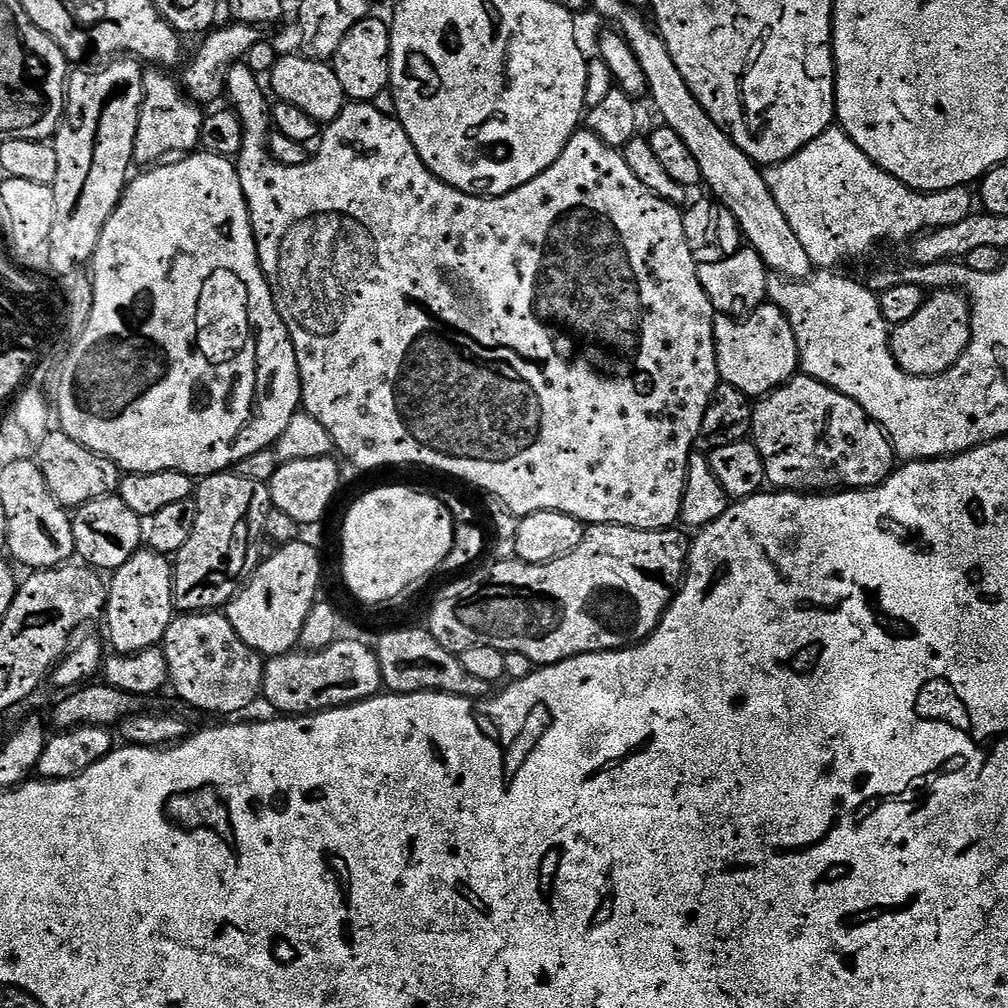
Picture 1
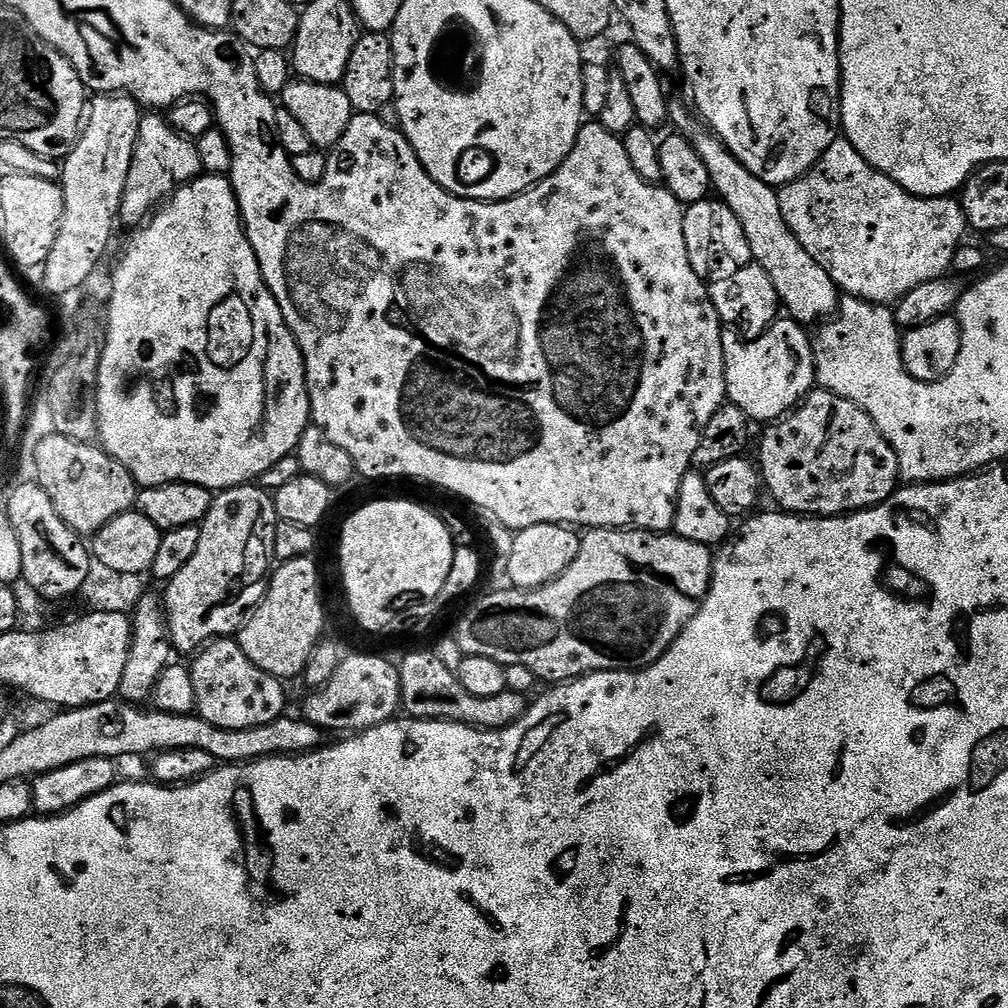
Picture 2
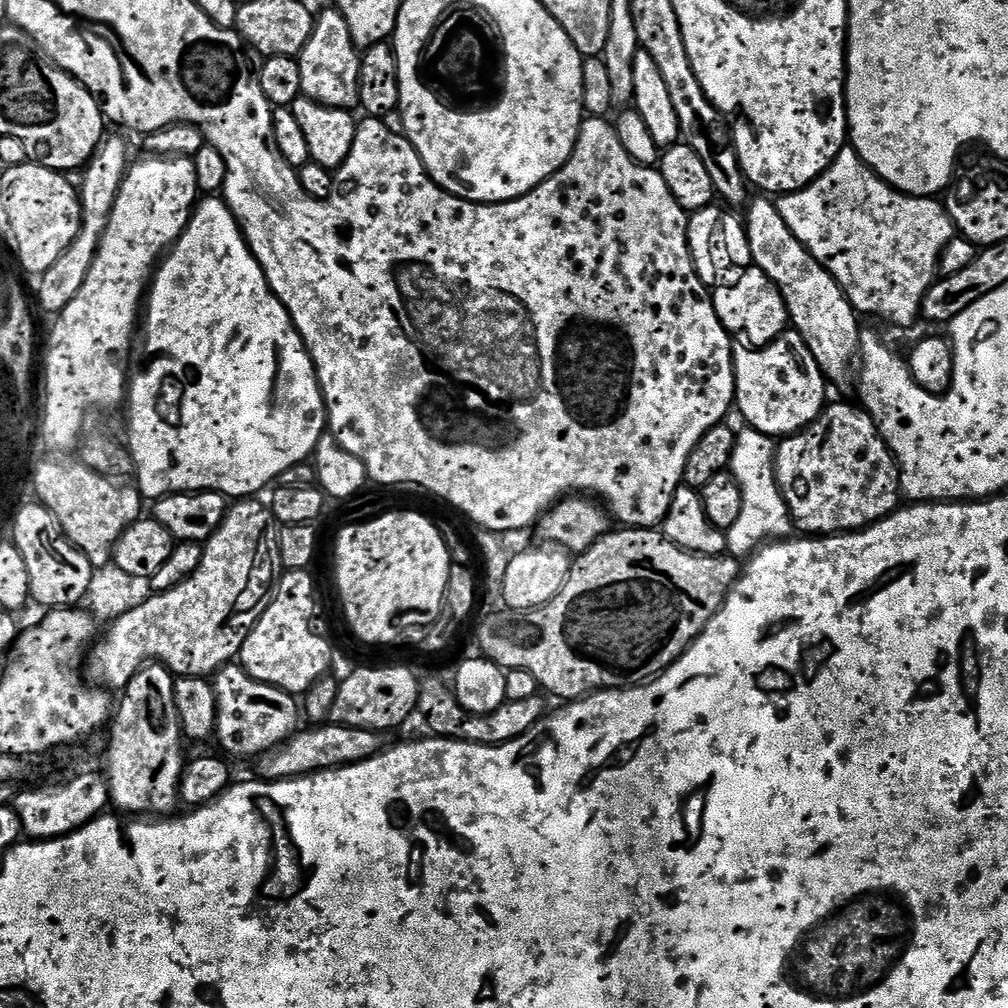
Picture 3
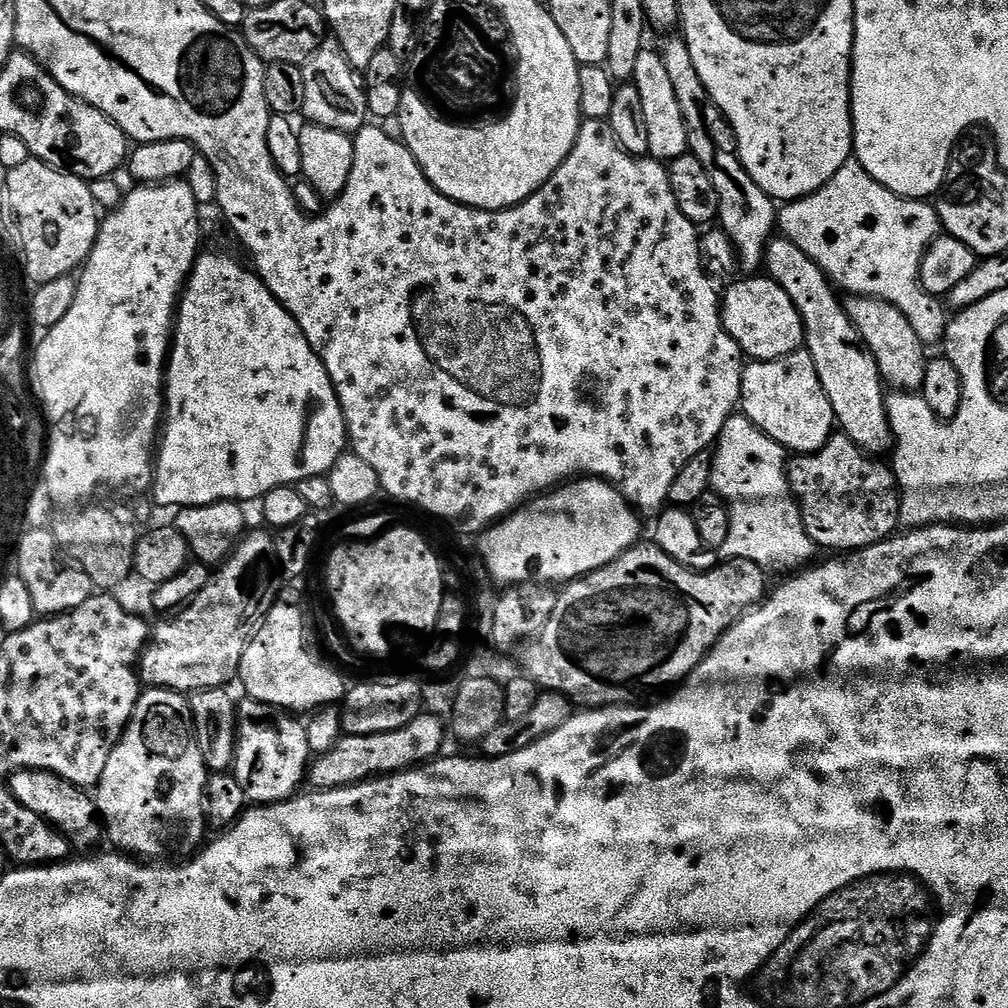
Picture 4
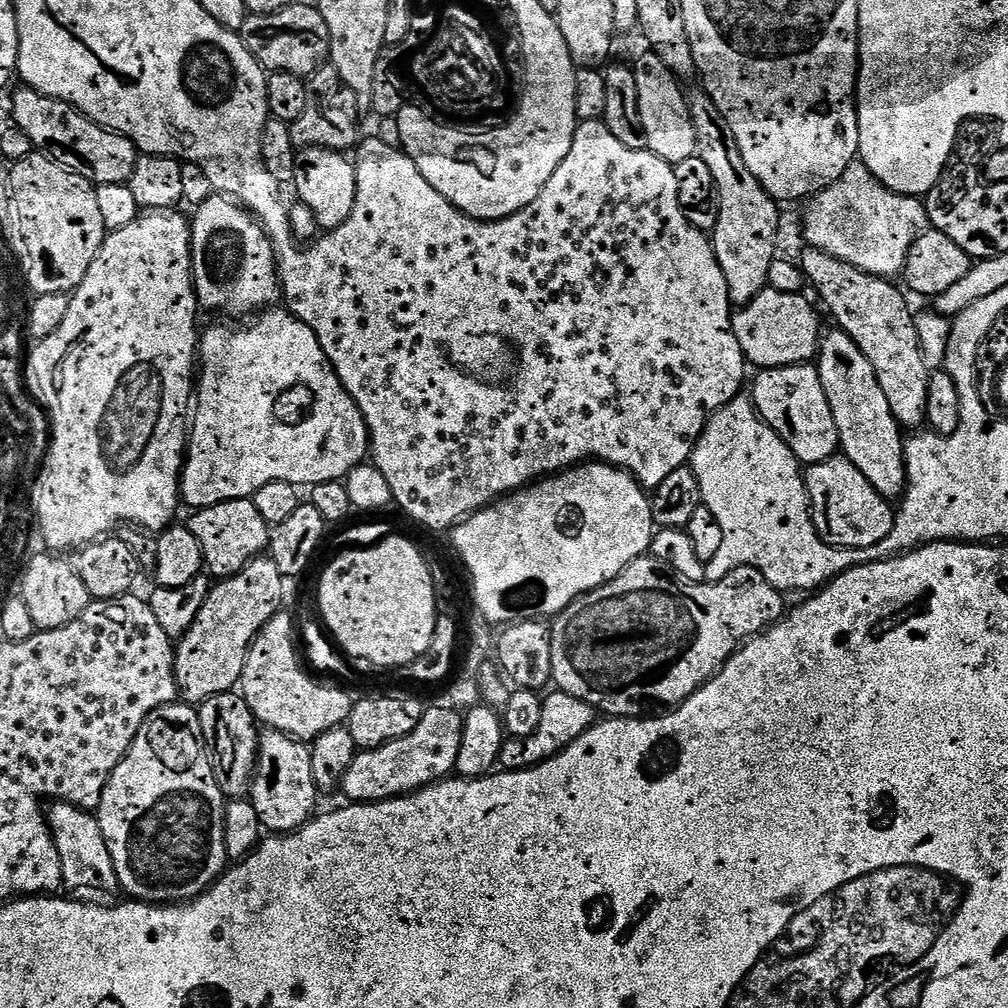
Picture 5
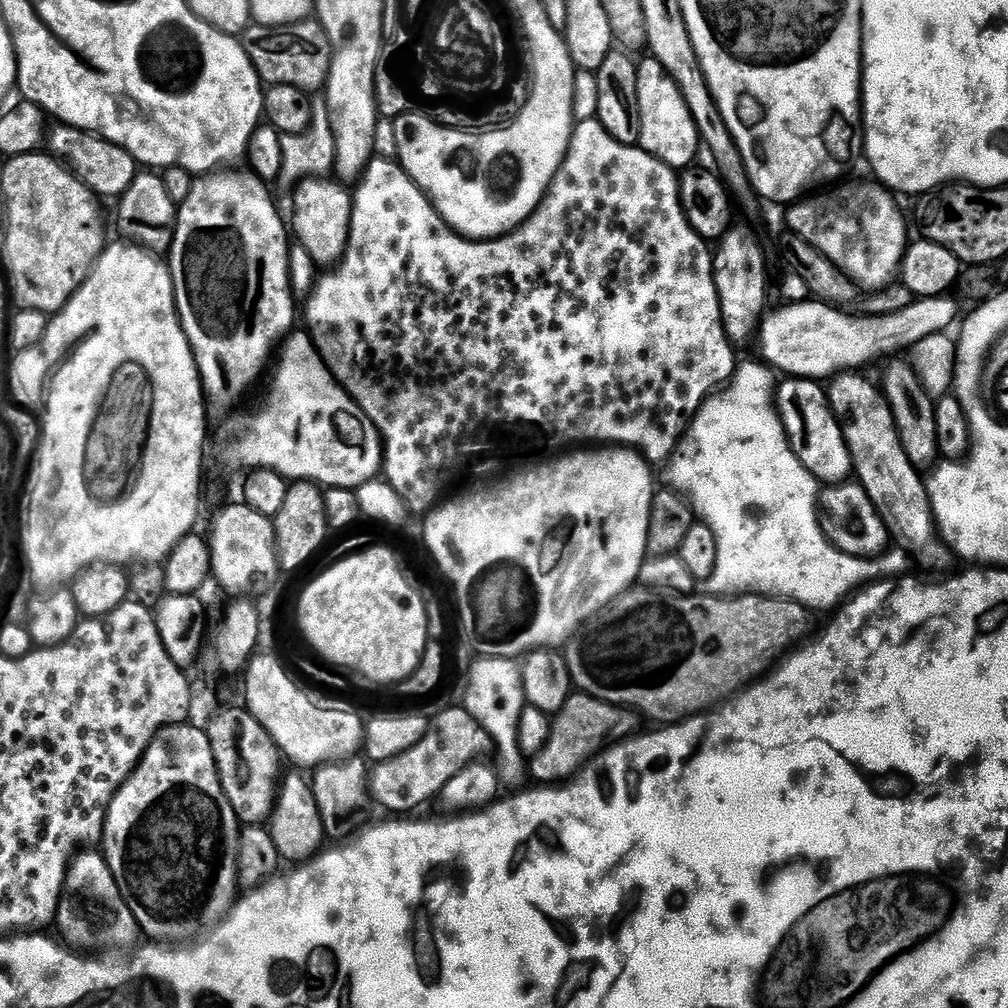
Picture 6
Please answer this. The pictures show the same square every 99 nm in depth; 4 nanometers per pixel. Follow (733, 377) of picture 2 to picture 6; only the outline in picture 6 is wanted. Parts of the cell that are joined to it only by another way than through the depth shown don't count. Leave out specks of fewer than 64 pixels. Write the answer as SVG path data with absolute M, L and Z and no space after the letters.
M784 378L781 381L774 392L774 403L794 454L817 481L825 485L847 481L854 472L852 455L846 446L844 429L828 402L825 385L803 378Z

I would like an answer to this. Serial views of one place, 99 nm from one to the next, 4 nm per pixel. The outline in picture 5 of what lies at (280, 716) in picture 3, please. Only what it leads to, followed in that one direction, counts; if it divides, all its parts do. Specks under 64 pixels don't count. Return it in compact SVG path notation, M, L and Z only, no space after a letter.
M273 728L260 732L260 750L256 753L256 773L252 775L250 799L258 810L261 825L269 833L297 832L317 815L314 769L310 767L312 749L303 740L295 740Z

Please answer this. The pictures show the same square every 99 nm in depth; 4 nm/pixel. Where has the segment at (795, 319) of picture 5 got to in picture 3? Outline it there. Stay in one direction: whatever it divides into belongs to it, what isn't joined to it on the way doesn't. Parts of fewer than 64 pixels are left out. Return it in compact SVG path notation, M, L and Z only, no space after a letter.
M750 267L734 286L722 286L712 292L714 310L722 326L733 337L741 336L745 345L765 348L789 327L788 307L776 283L758 267Z

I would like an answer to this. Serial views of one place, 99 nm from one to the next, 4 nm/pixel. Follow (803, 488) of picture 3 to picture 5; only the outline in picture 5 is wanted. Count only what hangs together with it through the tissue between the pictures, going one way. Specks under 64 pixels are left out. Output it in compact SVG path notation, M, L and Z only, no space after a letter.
M842 454L826 458L817 464L807 465L804 485L808 487L812 521L816 532L827 544L835 548L875 549L884 539L892 536L896 521L893 505L866 479L866 474Z

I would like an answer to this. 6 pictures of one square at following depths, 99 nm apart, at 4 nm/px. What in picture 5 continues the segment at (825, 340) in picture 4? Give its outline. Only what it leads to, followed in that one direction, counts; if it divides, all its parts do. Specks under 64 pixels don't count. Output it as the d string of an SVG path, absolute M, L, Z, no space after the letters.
M832 330L820 341L818 367L822 390L826 390L826 398L834 414L834 426L838 426L839 451L854 462L862 474L866 474L870 486L874 486L874 490L889 502L903 497L908 482L908 472L904 468L906 440L900 437L900 423L890 410L890 402L886 402L886 394L882 394L882 386L878 386L878 374L874 374L870 358L858 350L854 338L845 332Z

